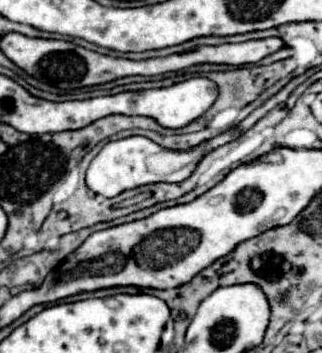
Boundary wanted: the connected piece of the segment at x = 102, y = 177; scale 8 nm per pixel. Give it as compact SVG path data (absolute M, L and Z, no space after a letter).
M290 84L280 92L278 98L270 98L266 104L262 104L260 108L256 108L248 118L244 118L236 128L232 130L226 130L222 134L218 134L216 138L212 140L206 140L190 150L184 150L184 152L168 152L166 148L158 146L156 142L144 138L144 136L132 136L132 138L124 138L124 140L116 140L116 142L108 142L98 154L96 158L90 162L88 170L86 170L86 184L90 190L94 190L96 194L102 194L106 198L112 198L112 196L118 196L126 190L132 190L132 188L138 188L138 186L146 186L146 184L156 184L156 182L182 182L186 180L198 166L198 162L212 150L216 150L218 146L226 144L226 142L232 142L236 140L236 132L238 134L244 134L248 128L252 128L268 110L270 106L274 106L276 100L282 100L284 96L288 96L290 92Z

